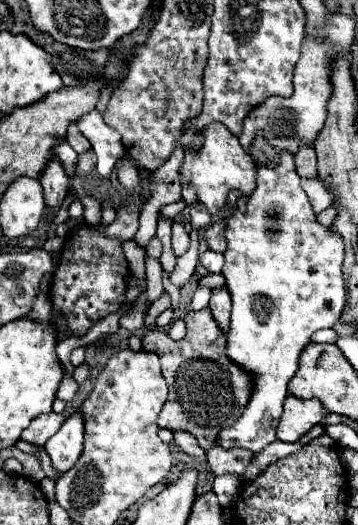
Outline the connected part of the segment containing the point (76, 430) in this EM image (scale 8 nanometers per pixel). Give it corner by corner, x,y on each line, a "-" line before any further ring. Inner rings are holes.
73,411
65,423
61,425
61,429
45,443
47,453
51,455
53,467
63,473
69,471
75,463
75,459
79,459
81,449
83,449
83,425
85,419
81,415
81,411

